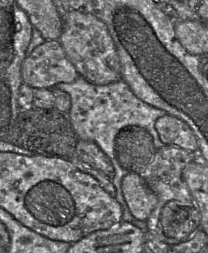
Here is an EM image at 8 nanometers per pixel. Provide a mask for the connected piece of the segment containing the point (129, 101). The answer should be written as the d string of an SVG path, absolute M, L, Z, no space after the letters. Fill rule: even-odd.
M79 76L72 83L60 83L55 88L66 92L70 96L71 107L67 117L76 137L94 143L111 161L114 168L112 183L116 189L114 198L121 206L122 222L131 223L139 229L147 231L146 222L139 221L131 215L123 197L122 179L130 172L122 168L116 159L115 139L117 134L125 128L140 127L151 135L157 150L163 147L164 144L161 142L155 129L155 122L159 117L167 113L138 99L122 79L107 85L94 85Z

